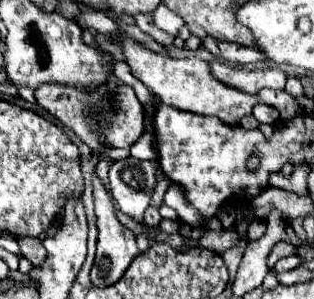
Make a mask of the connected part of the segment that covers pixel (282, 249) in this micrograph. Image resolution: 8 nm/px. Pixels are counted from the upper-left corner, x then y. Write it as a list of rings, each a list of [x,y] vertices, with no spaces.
[[[279,241],[279,243],[275,243],[273,249],[271,249],[269,259],[267,259],[267,265],[273,267],[273,265],[277,263],[277,259],[281,259],[281,257],[285,257],[285,255],[293,255],[295,251],[297,251],[295,245],[291,245],[291,243],[287,243],[287,241]]]

